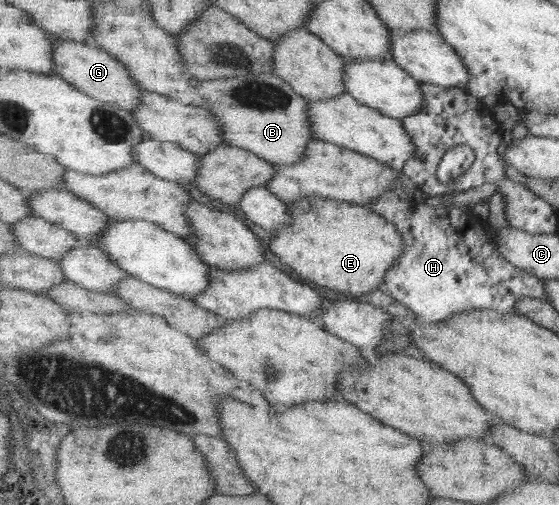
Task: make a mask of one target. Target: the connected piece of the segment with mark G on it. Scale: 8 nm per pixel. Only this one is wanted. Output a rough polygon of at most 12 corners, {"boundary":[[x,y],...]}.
{"boundary":[[56,38],[57,75],[130,112],[141,87],[98,45]]}

